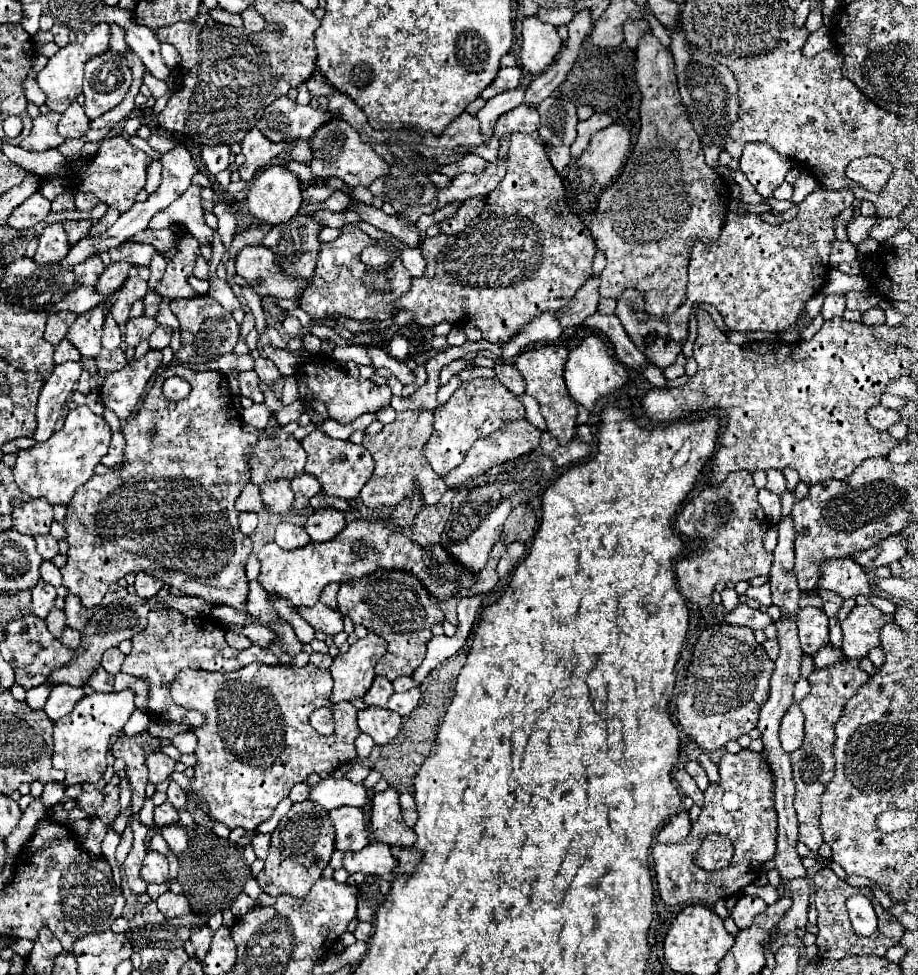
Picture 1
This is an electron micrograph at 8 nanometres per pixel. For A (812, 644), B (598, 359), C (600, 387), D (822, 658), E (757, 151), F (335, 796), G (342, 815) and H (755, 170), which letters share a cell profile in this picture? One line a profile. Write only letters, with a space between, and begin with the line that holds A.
A
B C
D
E H
F
G

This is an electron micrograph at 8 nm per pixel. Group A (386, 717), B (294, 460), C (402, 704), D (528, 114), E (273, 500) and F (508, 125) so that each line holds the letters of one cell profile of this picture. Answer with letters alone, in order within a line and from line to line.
A
B
C
D F
E

